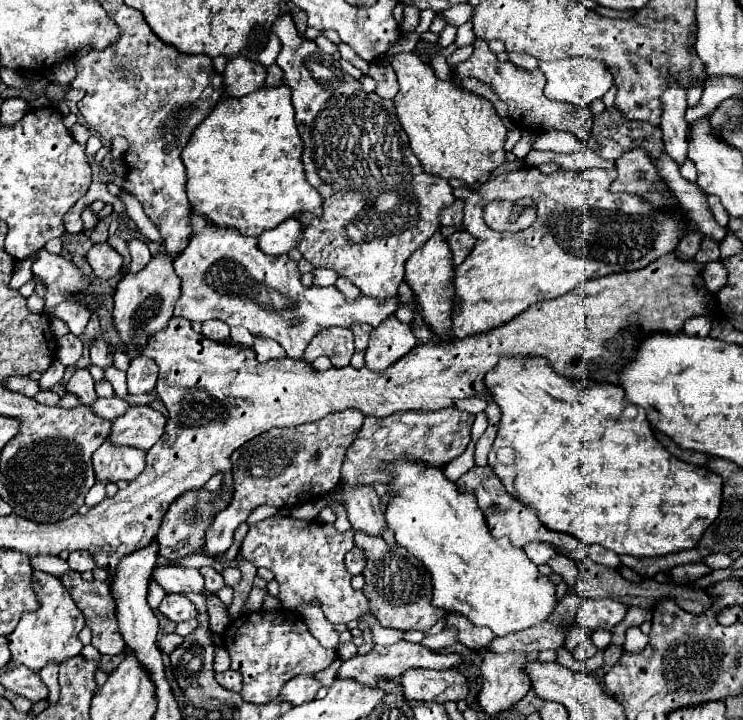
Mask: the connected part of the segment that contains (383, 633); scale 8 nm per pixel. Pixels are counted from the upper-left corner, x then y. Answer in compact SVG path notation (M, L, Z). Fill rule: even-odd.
M365 615L361 621L365 621L373 633L373 643L381 643L381 645L391 645L391 643L397 643L403 639L403 633L401 631L395 631L395 629L383 629L371 615Z

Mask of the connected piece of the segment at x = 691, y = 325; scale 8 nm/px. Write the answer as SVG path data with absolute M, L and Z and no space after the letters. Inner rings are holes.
M697 316L685 321L683 331L691 336L706 337L711 328L711 321L707 317Z

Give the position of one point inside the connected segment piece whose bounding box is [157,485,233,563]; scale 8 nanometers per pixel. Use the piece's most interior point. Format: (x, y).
(181, 534)

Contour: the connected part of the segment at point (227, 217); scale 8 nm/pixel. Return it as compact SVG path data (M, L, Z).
M281 85L281 87L273 87L273 89L259 89L259 91L253 91L251 95L245 95L243 99L229 99L229 97L223 97L215 109L209 113L209 117L193 131L189 143L183 147L181 151L181 161L185 165L185 173L187 173L187 197L189 197L189 203L193 205L195 213L197 215L203 215L211 225L217 225L217 227L233 227L237 229L239 233L243 235L251 235L251 237L257 237L261 235L265 229L273 229L277 227L279 223L283 223L285 219L293 217L295 213L301 213L301 211L309 211L313 213L315 217L321 217L323 213L323 199L321 195L305 181L305 169L303 169L303 163L301 163L301 151L303 151L303 141L299 137L299 131L297 131L297 125L295 125L295 119L293 119L293 105L291 105L291 91Z

